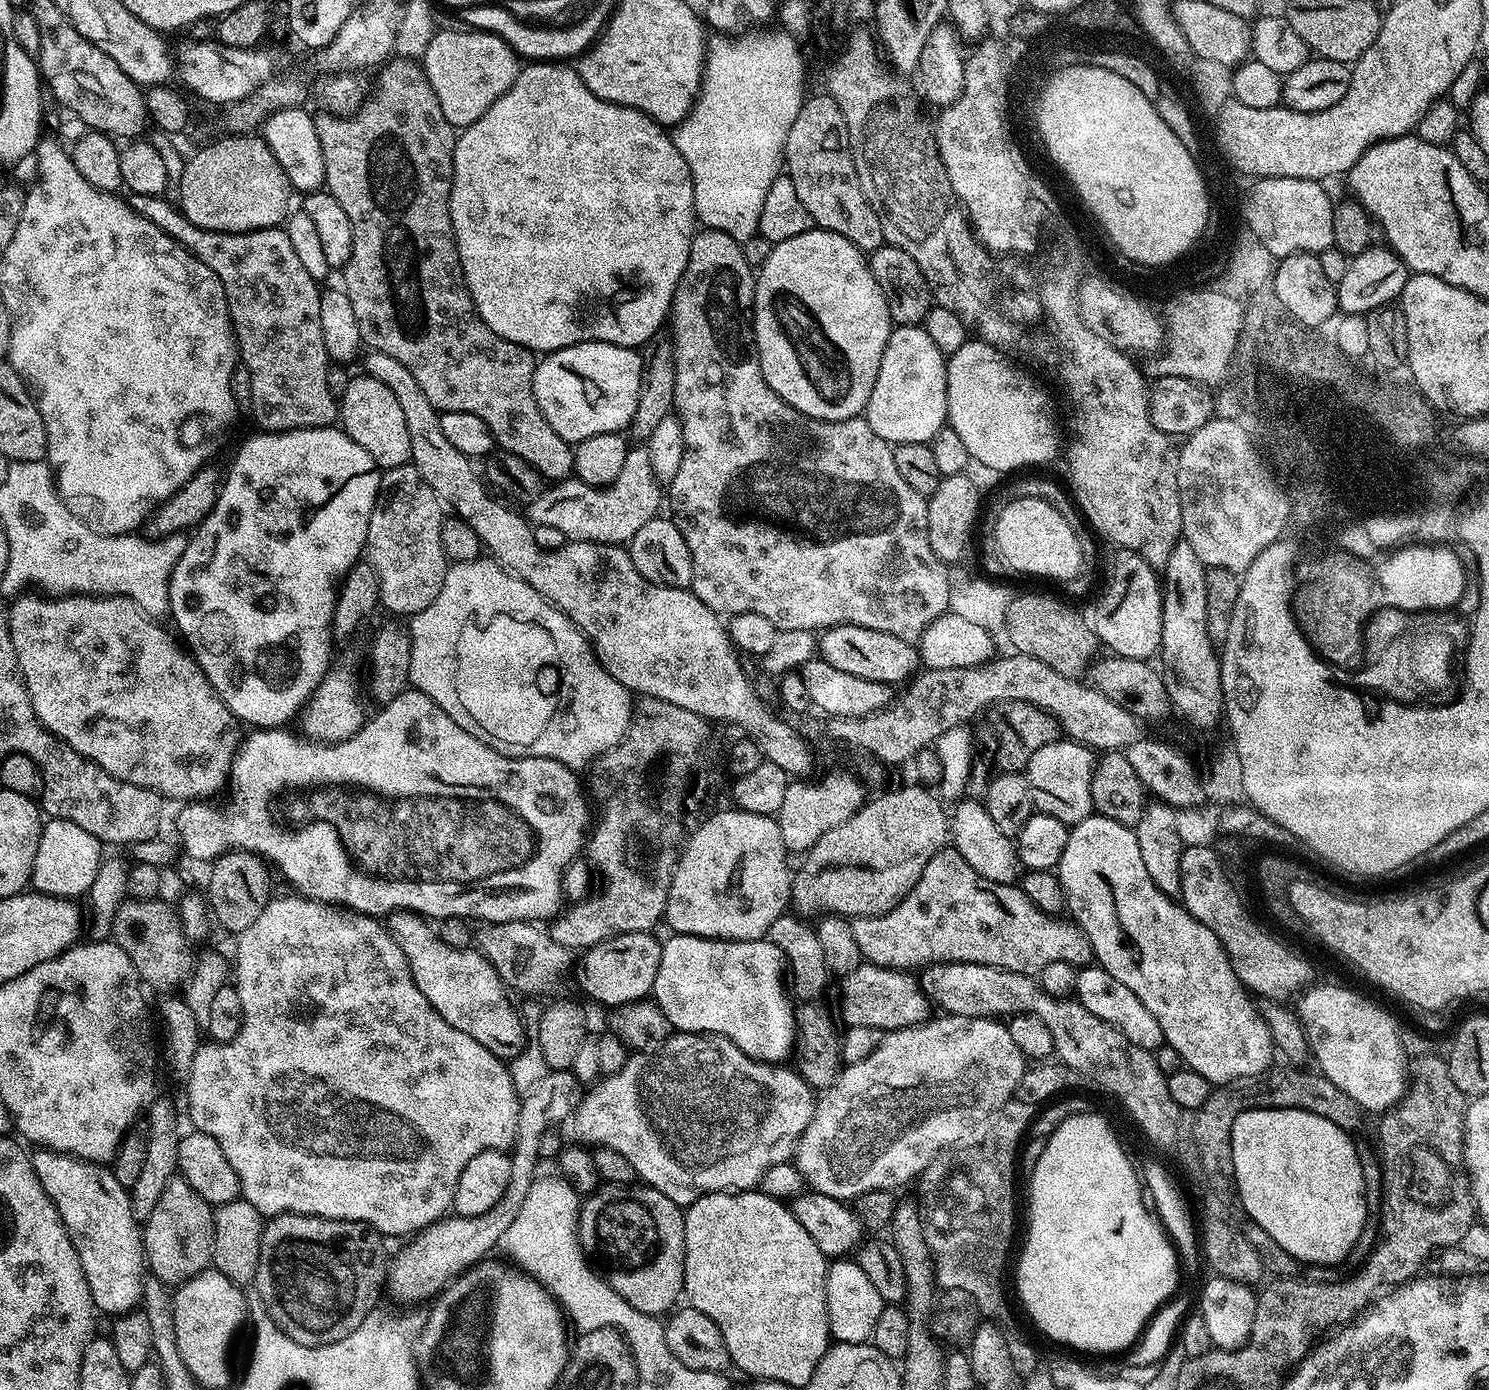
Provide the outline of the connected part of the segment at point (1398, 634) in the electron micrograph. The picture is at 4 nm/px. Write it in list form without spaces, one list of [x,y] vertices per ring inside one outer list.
[[[1382,608],[1373,613],[1364,625],[1362,633],[1362,661],[1364,660],[1364,669],[1360,672],[1361,689],[1369,688],[1372,692],[1381,692],[1384,698],[1397,704],[1407,704],[1409,706],[1443,706],[1452,703],[1458,696],[1458,680],[1456,684],[1456,668],[1458,672],[1458,660],[1456,664],[1456,655],[1461,655],[1466,641],[1470,635],[1470,628],[1459,615],[1453,614],[1448,610],[1425,610],[1423,612],[1407,612],[1401,608]]]

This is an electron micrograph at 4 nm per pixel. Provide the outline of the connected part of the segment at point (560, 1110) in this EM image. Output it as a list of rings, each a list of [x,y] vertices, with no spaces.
[[[566,1068],[549,1070],[544,1077],[520,1096],[520,1117],[516,1142],[511,1149],[512,1177],[508,1183],[506,1194],[486,1210],[486,1214],[477,1216],[458,1216],[449,1214],[442,1220],[428,1225],[415,1233],[407,1241],[408,1244],[396,1257],[391,1257],[386,1281],[387,1291],[392,1291],[396,1300],[404,1304],[420,1304],[423,1300],[431,1301],[433,1297],[444,1291],[461,1272],[480,1263],[489,1255],[493,1247],[499,1245],[502,1234],[510,1230],[514,1218],[518,1218],[518,1210],[522,1210],[522,1202],[526,1202],[526,1194],[530,1190],[536,1172],[536,1159],[540,1156],[540,1139],[548,1132],[551,1124],[573,1115],[576,1107],[584,1101],[586,1088],[575,1074]]]

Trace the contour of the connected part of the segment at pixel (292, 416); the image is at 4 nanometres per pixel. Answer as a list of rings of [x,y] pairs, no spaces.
[[[138,194],[137,196],[129,195],[127,197],[128,205],[136,212],[141,212],[147,220],[154,222],[154,226],[158,226],[166,233],[167,236],[173,236],[179,243],[183,244],[192,255],[197,256],[202,263],[210,266],[210,270],[214,270],[214,274],[218,278],[218,282],[222,282],[222,290],[226,294],[226,302],[228,303],[228,313],[232,319],[232,330],[236,333],[236,347],[238,349],[239,359],[242,361],[242,368],[248,371],[248,388],[252,391],[252,412],[256,415],[256,420],[261,424],[264,432],[283,432],[293,428],[327,428],[337,419],[338,416],[338,400],[328,393],[326,386],[326,374],[330,365],[328,359],[328,351],[326,350],[326,342],[322,342],[322,318],[320,317],[320,294],[321,285],[310,274],[306,274],[306,269],[302,266],[302,261],[298,259],[298,254],[294,254],[294,246],[290,246],[290,238],[287,231],[283,227],[263,228],[262,230],[254,230],[253,232],[215,232],[214,230],[206,230],[194,226],[184,217],[179,207],[174,206],[164,196],[147,196],[146,194]]]

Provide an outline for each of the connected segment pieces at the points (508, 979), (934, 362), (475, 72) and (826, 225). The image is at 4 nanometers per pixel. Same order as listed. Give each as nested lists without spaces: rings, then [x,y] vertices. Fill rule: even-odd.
[[[502,920],[485,928],[488,929],[481,940],[479,937],[479,947],[513,993],[529,992],[536,996],[539,992],[552,992],[567,978],[572,968],[573,949],[554,942],[551,931],[544,929],[543,932],[539,923]]]
[[[922,326],[893,327],[890,338],[886,342],[886,350],[882,354],[882,362],[878,366],[878,378],[874,382],[874,390],[868,399],[866,419],[870,430],[878,434],[878,438],[887,440],[895,446],[906,442],[929,443],[938,430],[945,427],[948,418],[948,365],[946,357],[934,346],[930,334]]]
[[[448,28],[445,32],[436,30],[430,44],[422,55],[422,67],[430,86],[434,86],[434,94],[438,94],[438,106],[442,106],[442,114],[446,114],[446,122],[450,122],[453,128],[463,130],[478,122],[510,86],[518,78],[522,67],[521,57],[512,49],[502,37],[494,32],[479,30],[462,30]]]
[[[827,94],[809,95],[794,118],[794,126],[790,126],[790,134],[786,134],[783,167],[794,182],[798,199],[810,210],[815,227],[842,234],[855,248],[871,254],[886,241],[882,222],[860,185],[847,134],[846,118],[842,118],[838,102]]]

